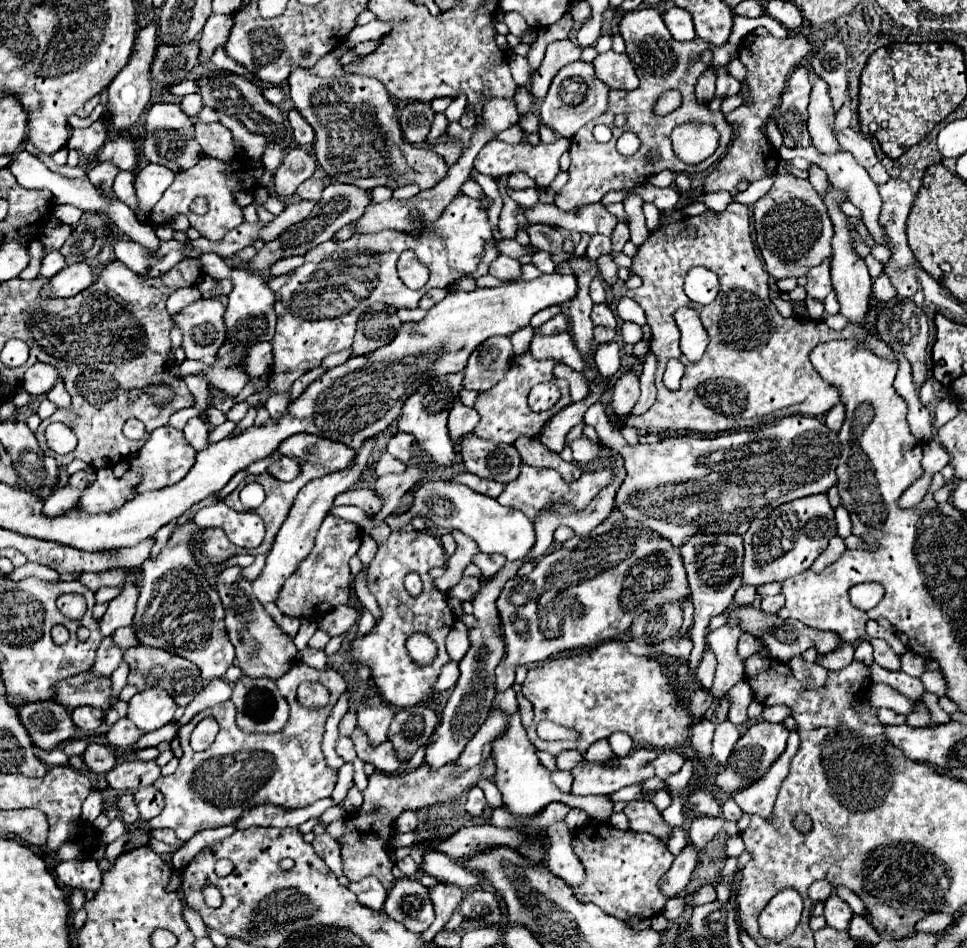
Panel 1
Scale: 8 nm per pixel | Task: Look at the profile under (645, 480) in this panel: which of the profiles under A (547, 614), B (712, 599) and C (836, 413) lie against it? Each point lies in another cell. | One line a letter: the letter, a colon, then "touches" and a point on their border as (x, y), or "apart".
A: touches (667, 539)
B: touches (709, 534)
C: touches (827, 424)

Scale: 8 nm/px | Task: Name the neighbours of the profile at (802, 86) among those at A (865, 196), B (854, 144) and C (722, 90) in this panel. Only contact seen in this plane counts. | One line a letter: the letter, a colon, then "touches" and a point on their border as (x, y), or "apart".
A: touches (795, 146)
B: apart
C: apart

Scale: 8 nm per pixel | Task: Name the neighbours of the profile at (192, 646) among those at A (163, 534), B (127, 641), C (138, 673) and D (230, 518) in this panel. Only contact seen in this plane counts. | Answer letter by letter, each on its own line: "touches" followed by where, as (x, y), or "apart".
A: touches (163, 546)
B: touches (136, 634)
C: touches (177, 655)
D: touches (195, 523)

